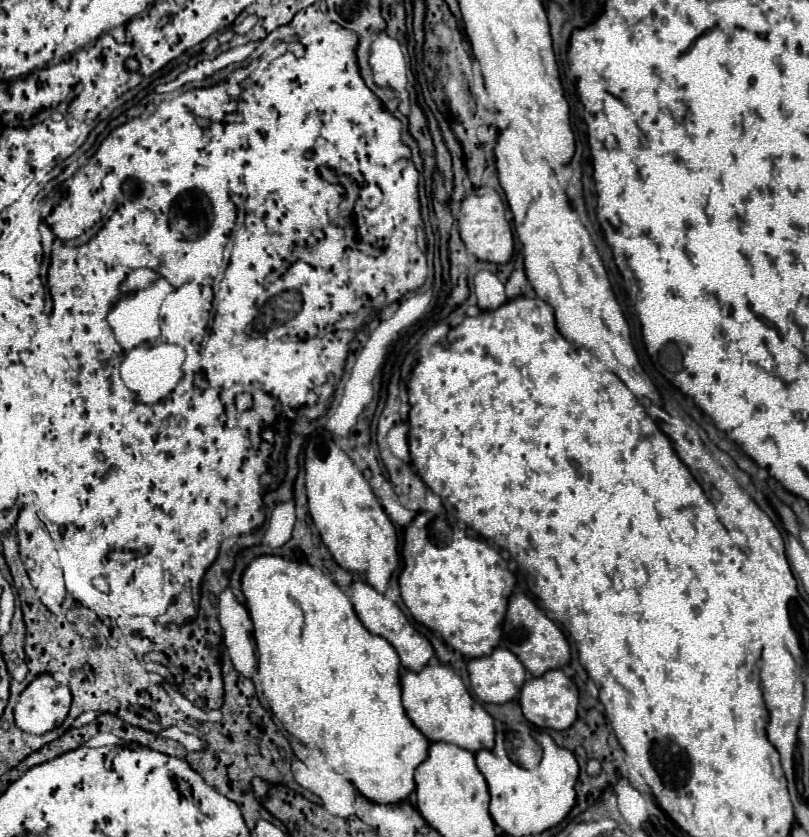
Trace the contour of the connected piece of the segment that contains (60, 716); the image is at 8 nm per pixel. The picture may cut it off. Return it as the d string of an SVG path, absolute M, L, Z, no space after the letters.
M50 674L36 676L14 708L16 726L28 734L46 734L64 722L70 710L70 690Z

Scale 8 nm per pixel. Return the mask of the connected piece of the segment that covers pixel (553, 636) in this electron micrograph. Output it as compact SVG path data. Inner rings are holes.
M514 592L508 602L508 612L502 626L502 644L514 652L532 676L544 674L544 670L562 668L570 662L570 646L562 630L522 592Z

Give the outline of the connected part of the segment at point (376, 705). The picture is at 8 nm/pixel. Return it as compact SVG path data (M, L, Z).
M262 554L248 564L240 582L254 624L252 634L258 648L262 694L274 716L292 736L321 749L319 766L333 768L336 764L346 776L356 776L346 780L354 788L354 794L358 788L372 802L406 800L414 790L414 768L426 758L430 740L410 722L402 708L400 660L394 646L386 638L368 632L356 618L348 596L308 562Z

